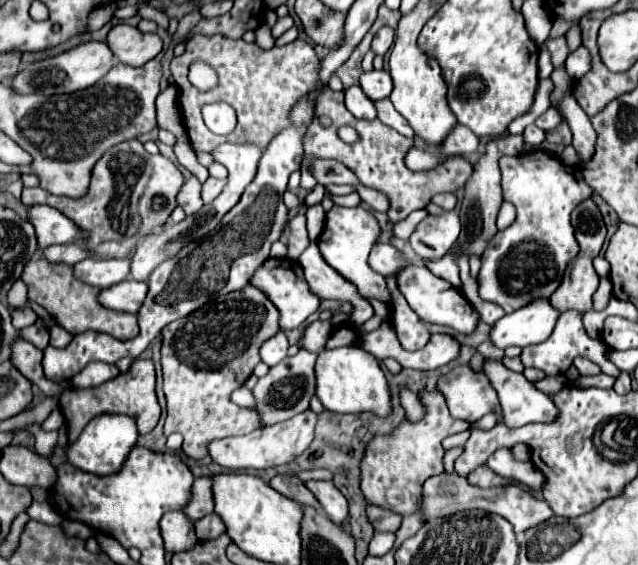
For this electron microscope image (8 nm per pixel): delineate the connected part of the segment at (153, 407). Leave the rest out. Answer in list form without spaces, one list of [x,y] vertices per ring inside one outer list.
[[[136,359],[130,367],[128,373],[118,375],[112,381],[106,381],[100,387],[94,389],[66,389],[64,397],[60,397],[60,411],[64,419],[68,421],[68,443],[74,443],[82,429],[92,421],[94,417],[102,413],[122,413],[130,415],[138,423],[138,433],[146,435],[150,433],[158,419],[160,419],[160,405],[156,399],[156,371],[154,371],[154,361],[152,359]]]

